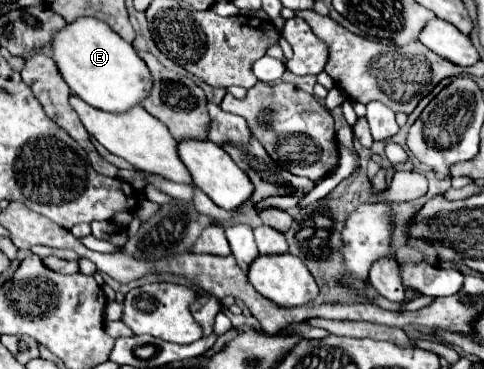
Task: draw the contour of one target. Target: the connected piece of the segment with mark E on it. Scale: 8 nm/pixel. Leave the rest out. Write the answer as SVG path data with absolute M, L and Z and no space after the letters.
M80 18L68 24L60 34L56 34L52 46L52 58L64 82L76 96L98 110L124 114L134 106L140 106L152 92L154 82L146 62L138 56L132 44L124 42L120 34L96 18Z

